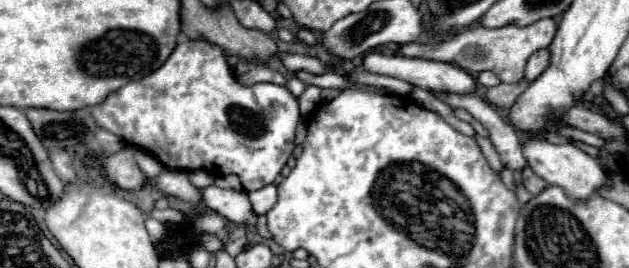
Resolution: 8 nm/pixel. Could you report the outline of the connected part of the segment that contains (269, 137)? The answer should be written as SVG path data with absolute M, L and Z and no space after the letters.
M207 41L177 43L165 65L139 83L127 83L125 87L113 91L105 103L91 109L91 115L99 127L153 153L169 169L205 169L213 175L235 173L241 179L243 189L249 193L273 183L287 165L287 159L295 149L295 129L301 119L299 101L285 85L257 83L245 87L237 83L223 51Z

